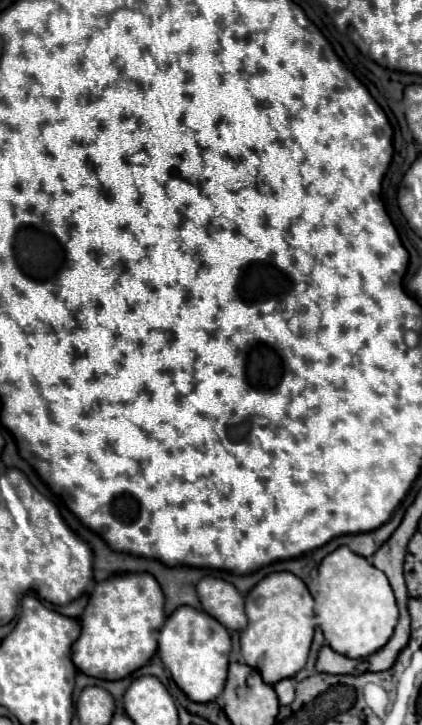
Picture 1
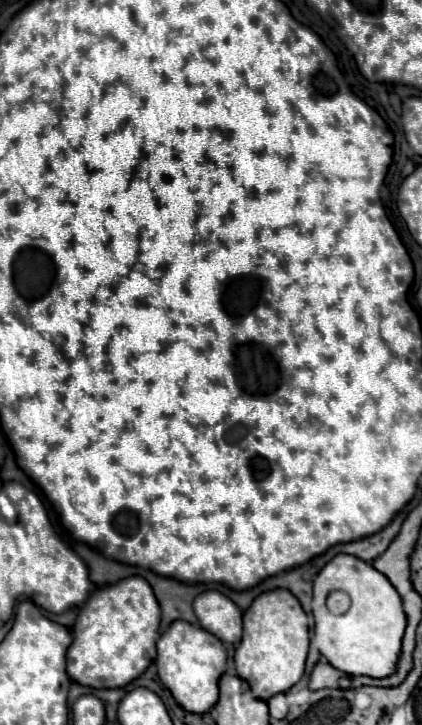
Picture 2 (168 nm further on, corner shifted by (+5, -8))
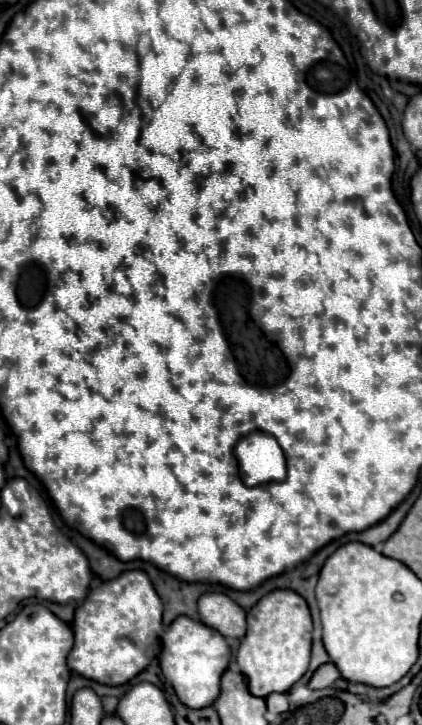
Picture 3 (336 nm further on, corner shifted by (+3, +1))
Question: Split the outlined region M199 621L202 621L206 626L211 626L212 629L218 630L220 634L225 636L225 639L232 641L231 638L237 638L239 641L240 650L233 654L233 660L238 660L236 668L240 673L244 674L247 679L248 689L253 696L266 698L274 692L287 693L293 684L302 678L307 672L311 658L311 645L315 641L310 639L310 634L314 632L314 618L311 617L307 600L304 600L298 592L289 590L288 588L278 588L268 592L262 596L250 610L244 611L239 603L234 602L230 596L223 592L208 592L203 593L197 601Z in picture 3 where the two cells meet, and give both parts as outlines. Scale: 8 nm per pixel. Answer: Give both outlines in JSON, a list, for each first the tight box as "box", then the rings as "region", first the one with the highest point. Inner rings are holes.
[{"box":[233,588,315,699],"region":[[[278,588],[268,592],[247,611],[247,633],[243,639],[239,640],[240,650],[238,654],[235,650],[233,660],[235,661],[235,658],[238,660],[236,668],[246,677],[248,689],[253,696],[265,699],[274,692],[287,693],[291,686],[307,672],[311,658],[311,645],[315,641],[314,638],[310,639],[310,634],[315,634],[314,620],[307,600],[304,600],[298,592],[288,588]]]},{"box":[197,592,247,641],"region":[[[223,592],[203,593],[197,601],[199,621],[218,630],[225,639],[236,641],[247,633],[247,611]]]}]

